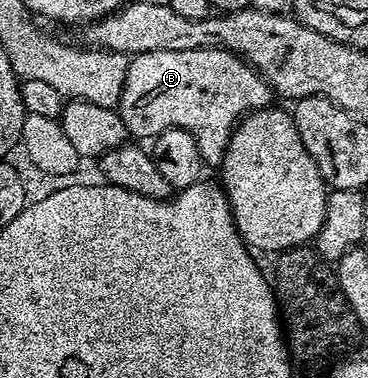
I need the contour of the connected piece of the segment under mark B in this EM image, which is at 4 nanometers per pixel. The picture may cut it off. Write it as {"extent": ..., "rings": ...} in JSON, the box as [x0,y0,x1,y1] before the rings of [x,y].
{"extent":[117,48,273,165],"rings":[[[198,48],[197,50],[157,50],[140,52],[130,57],[125,86],[117,111],[121,122],[125,122],[128,133],[140,141],[150,141],[170,128],[184,128],[197,142],[204,165],[222,165],[223,155],[231,141],[236,124],[248,112],[268,107],[272,103],[273,93],[267,81],[241,56],[227,52],[224,48]]]}

